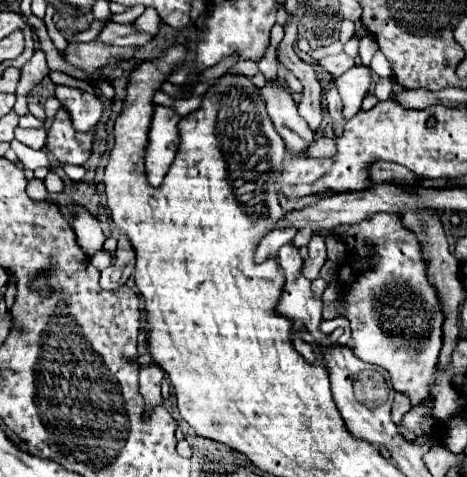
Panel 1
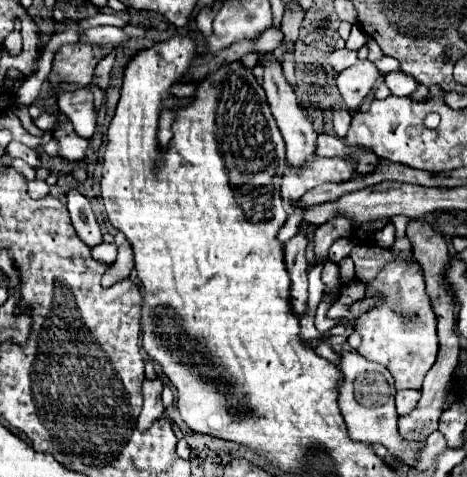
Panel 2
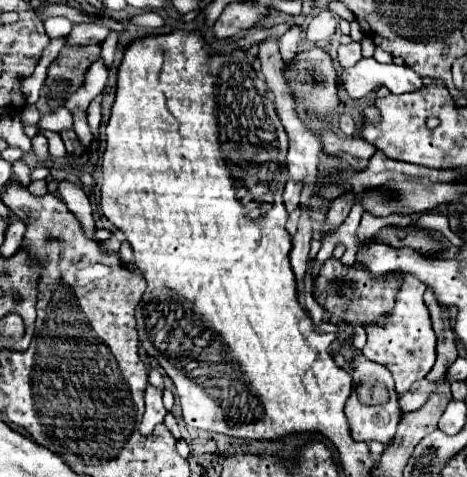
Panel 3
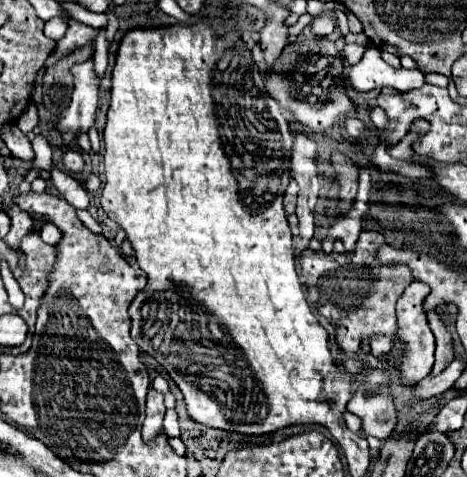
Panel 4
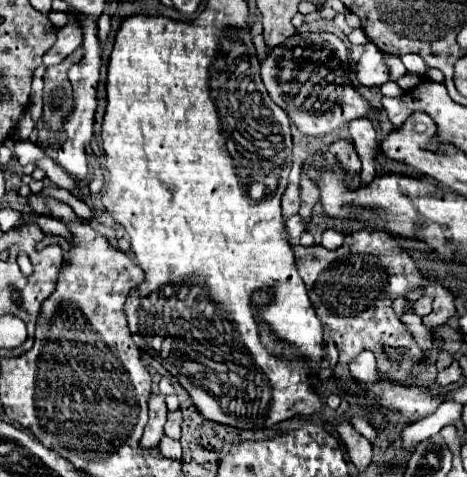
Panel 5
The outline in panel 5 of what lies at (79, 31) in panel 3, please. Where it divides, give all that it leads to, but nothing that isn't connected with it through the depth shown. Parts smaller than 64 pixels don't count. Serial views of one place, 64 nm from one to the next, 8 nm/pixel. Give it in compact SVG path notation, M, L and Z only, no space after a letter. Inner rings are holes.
M68 22L64 28L58 30L58 40L54 42L54 46L44 54L42 62L44 66L56 66L60 64L66 56L70 56L78 46L82 44L82 32L78 28L78 24Z

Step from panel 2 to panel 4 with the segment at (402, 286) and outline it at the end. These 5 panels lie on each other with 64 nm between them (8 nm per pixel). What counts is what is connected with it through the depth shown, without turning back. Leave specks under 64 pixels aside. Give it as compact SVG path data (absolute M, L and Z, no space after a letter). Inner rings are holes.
M412 282L408 286L408 290L404 290L404 294L398 300L396 306L396 318L398 318L398 338L406 344L406 356L398 362L398 370L404 378L406 384L414 384L422 378L426 378L431 373L434 365L435 354L435 337L432 336L432 330L428 326L426 314L422 312L422 300L430 294L428 284L424 282ZM372 336L372 340L370 340L372 356L382 358L384 354L388 354L392 350L392 342L394 342L392 336Z

